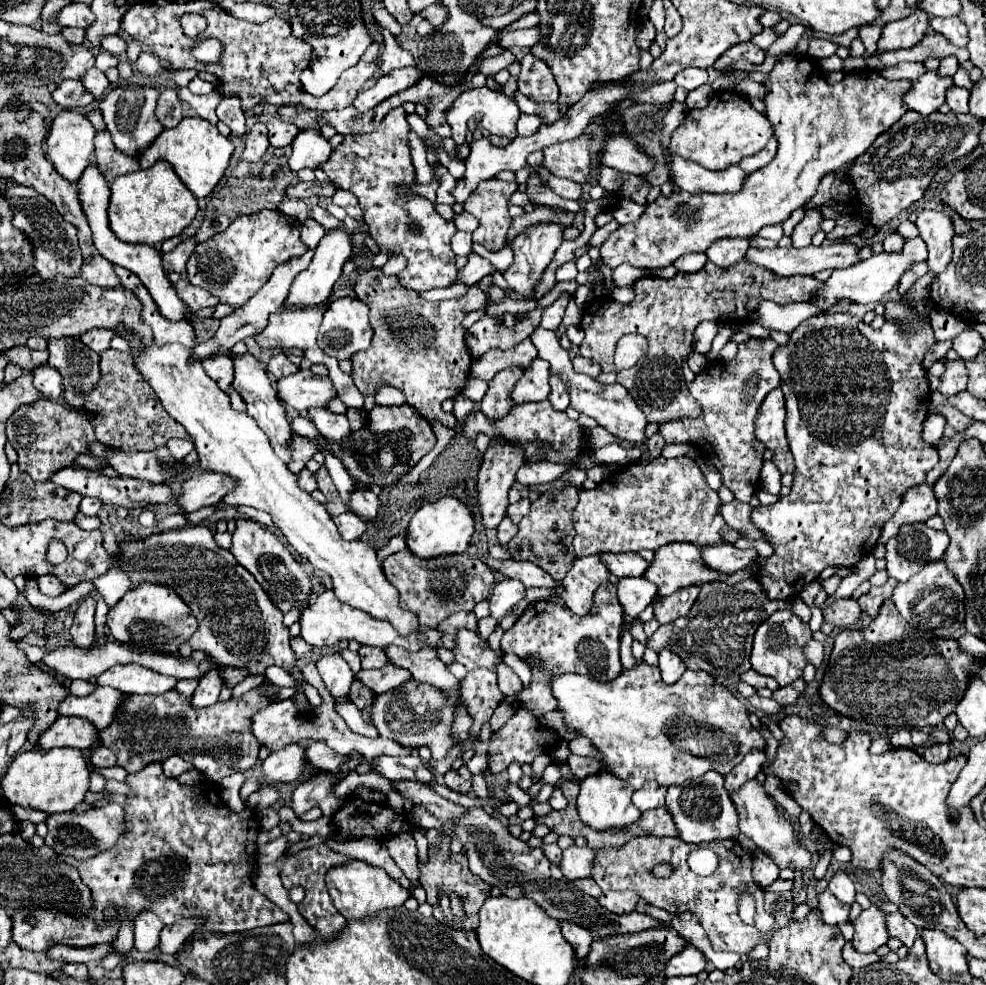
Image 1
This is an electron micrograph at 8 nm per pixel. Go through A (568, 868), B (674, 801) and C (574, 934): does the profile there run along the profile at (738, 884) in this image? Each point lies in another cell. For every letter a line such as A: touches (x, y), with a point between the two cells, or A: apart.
A: touches (593, 863)
B: touches (722, 839)
C: apart

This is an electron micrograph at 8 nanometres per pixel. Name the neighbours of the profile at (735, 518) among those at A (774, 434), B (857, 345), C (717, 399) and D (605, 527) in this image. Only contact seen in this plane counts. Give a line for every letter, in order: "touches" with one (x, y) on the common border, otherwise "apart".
A: apart
B: touches (754, 525)
C: touches (741, 501)
D: touches (722, 514)

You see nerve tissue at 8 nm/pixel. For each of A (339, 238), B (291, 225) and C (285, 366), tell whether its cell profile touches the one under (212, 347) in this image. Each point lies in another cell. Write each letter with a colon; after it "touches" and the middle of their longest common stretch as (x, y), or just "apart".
A: touches (298, 275)
B: touches (271, 275)
C: apart

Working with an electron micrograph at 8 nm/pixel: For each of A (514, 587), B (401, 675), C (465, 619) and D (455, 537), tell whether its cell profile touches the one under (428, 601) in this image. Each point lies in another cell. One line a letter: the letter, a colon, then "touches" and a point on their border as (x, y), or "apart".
A: touches (493, 588)
B: apart
C: touches (452, 613)
D: touches (433, 558)

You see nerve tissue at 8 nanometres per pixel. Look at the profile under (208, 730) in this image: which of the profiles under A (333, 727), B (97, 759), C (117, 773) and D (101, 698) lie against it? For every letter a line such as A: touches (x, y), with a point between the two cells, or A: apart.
A: touches (251, 721)
B: touches (112, 752)
C: touches (123, 768)
D: touches (114, 713)

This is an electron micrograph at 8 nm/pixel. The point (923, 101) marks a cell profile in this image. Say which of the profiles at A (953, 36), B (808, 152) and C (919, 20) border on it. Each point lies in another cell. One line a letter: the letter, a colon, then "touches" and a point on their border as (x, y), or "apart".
A: apart
B: touches (903, 94)
C: apart

